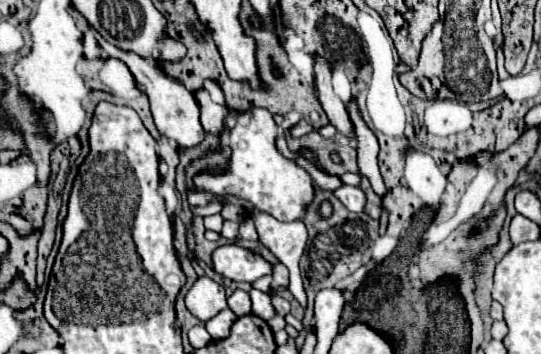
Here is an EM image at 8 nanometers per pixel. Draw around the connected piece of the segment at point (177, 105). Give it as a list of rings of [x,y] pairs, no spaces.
[[[95,32],[95,36],[97,36],[101,48],[109,56],[123,60],[127,64],[127,68],[131,70],[135,82],[143,84],[147,88],[147,96],[149,96],[149,102],[151,102],[151,114],[155,118],[155,126],[157,126],[159,134],[163,134],[171,142],[177,142],[179,150],[189,150],[189,148],[199,146],[205,138],[205,130],[203,130],[201,120],[199,120],[199,104],[197,104],[193,92],[189,92],[175,78],[167,76],[161,68],[155,68],[155,64],[147,64],[147,60],[139,60],[139,56],[123,56],[123,52],[119,52],[119,48],[115,48],[113,44],[107,44],[97,32]]]

